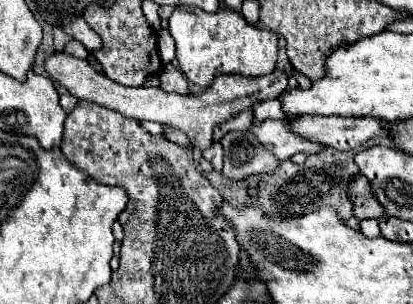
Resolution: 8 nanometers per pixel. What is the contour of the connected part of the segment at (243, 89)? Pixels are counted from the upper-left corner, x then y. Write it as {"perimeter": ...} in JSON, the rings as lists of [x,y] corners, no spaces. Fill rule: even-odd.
{"perimeter":[[[54,52],[46,60],[44,66],[46,66],[50,78],[60,82],[62,86],[66,86],[70,90],[70,94],[74,94],[76,98],[96,102],[100,106],[106,106],[110,110],[124,114],[126,118],[152,120],[152,122],[176,126],[200,150],[204,150],[212,144],[212,128],[218,122],[230,120],[230,116],[236,116],[238,112],[248,110],[256,102],[278,98],[288,88],[288,74],[280,72],[280,70],[274,70],[272,74],[256,76],[256,78],[240,76],[240,74],[224,74],[224,76],[218,76],[214,80],[214,84],[210,88],[206,88],[202,94],[170,94],[170,92],[162,92],[160,88],[146,88],[146,86],[128,88],[128,86],[116,84],[110,78],[106,78],[104,74],[98,74],[86,60],[78,60],[74,56],[62,54],[62,52]]]}

